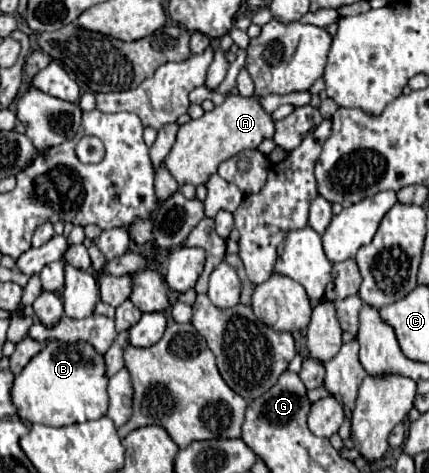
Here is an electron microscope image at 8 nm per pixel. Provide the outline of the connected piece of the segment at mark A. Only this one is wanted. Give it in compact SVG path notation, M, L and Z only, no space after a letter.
M229 93L219 107L179 127L177 141L165 157L165 165L179 185L191 183L197 187L205 183L213 173L217 173L219 163L237 155L239 151L257 149L263 139L273 139L273 133L275 123L271 119L271 113L261 107L259 97L243 97L239 93Z

